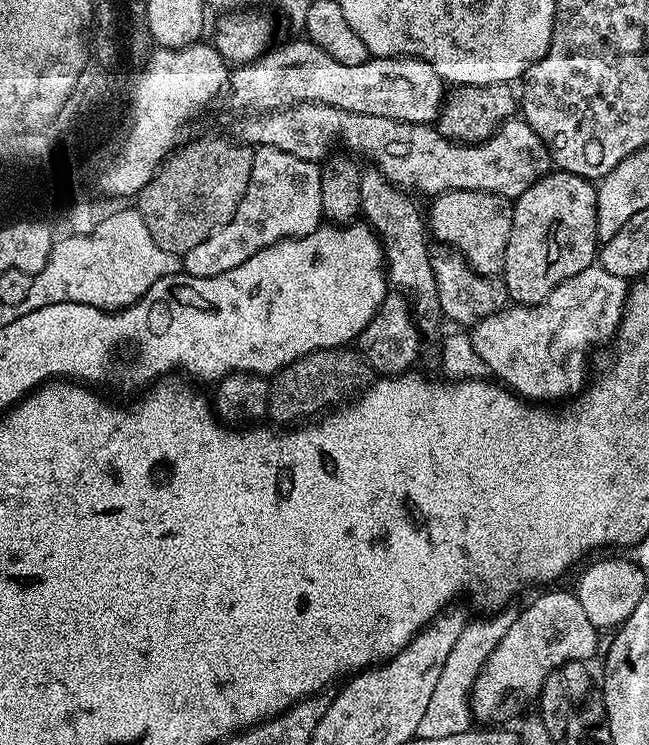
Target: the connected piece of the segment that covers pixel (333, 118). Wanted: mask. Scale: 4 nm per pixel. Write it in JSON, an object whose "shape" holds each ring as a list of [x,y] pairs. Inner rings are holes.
{"shape":[[[318,103],[293,104],[290,108],[269,110],[245,120],[248,120],[244,124],[244,137],[242,137],[245,145],[286,150],[286,154],[294,154],[294,158],[320,162],[333,151],[332,143],[341,140],[349,148],[345,148],[349,153],[361,152],[366,159],[373,160],[371,163],[374,168],[384,175],[389,183],[403,190],[411,190],[413,193],[425,192],[428,198],[435,198],[441,192],[458,190],[496,192],[500,196],[515,198],[521,196],[537,176],[545,176],[550,170],[548,148],[523,118],[507,120],[493,136],[481,144],[461,144],[447,140],[432,124],[407,124],[401,120],[347,112],[341,108]]]}

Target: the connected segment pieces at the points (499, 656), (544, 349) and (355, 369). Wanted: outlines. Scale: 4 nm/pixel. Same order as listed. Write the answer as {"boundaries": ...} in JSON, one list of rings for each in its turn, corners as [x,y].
{"boundaries":[[[[552,590],[541,591],[544,593],[537,600],[520,608],[514,626],[502,634],[502,640],[484,660],[484,669],[472,683],[470,693],[470,707],[477,721],[508,722],[511,716],[519,717],[528,700],[539,697],[548,675],[571,660],[591,661],[595,654],[598,630],[586,618],[575,591],[548,591]]],[[[599,266],[587,268],[570,279],[563,280],[540,304],[513,303],[476,321],[470,328],[472,345],[478,358],[482,358],[485,369],[489,373],[493,372],[491,375],[497,381],[503,382],[521,397],[536,402],[563,401],[575,397],[589,379],[588,351],[603,340],[611,341],[616,335],[620,318],[624,315],[629,287],[629,281],[625,277],[610,274],[610,270]]],[[[348,346],[322,348],[305,356],[297,356],[292,363],[275,373],[274,383],[270,388],[268,416],[278,420],[282,423],[279,425],[282,426],[290,426],[305,418],[315,417],[341,402],[347,401],[353,393],[363,389],[366,384],[364,375],[367,372],[370,372],[370,368],[364,357],[360,355],[359,351]]]]}

